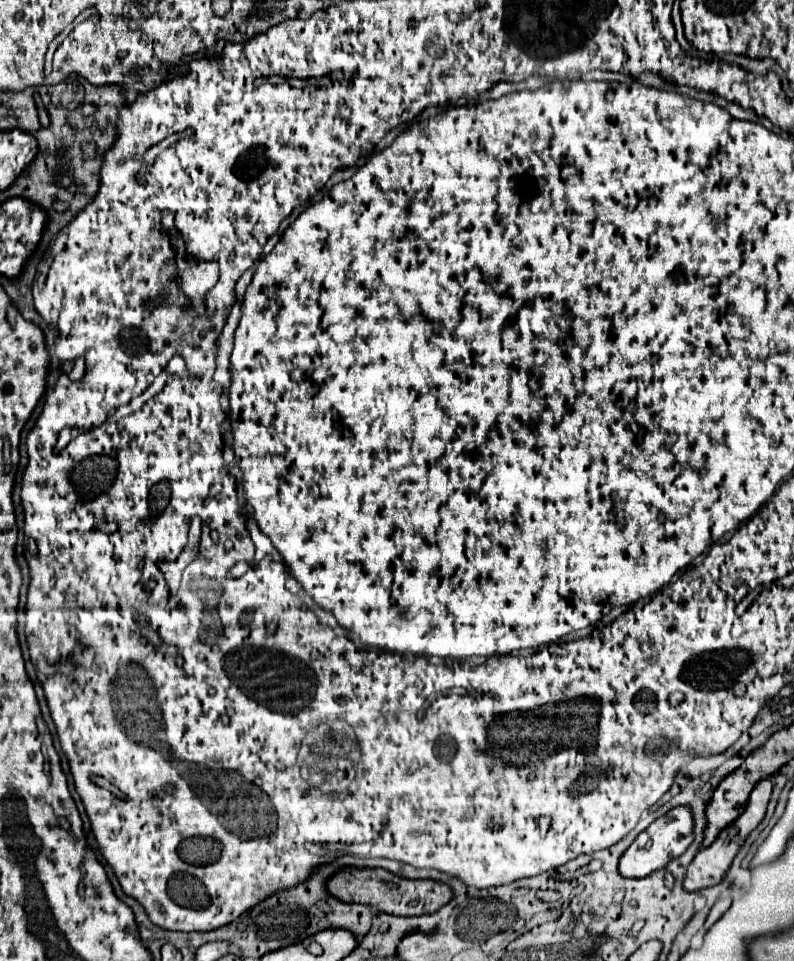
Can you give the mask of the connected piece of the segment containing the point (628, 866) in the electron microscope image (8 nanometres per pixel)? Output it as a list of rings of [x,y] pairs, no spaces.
[[[688,805],[674,807],[666,815],[658,817],[648,829],[644,829],[634,843],[626,849],[626,853],[620,859],[620,875],[622,877],[646,877],[658,869],[664,869],[672,859],[680,857],[682,851],[690,847],[694,839],[694,817],[692,809]]]

